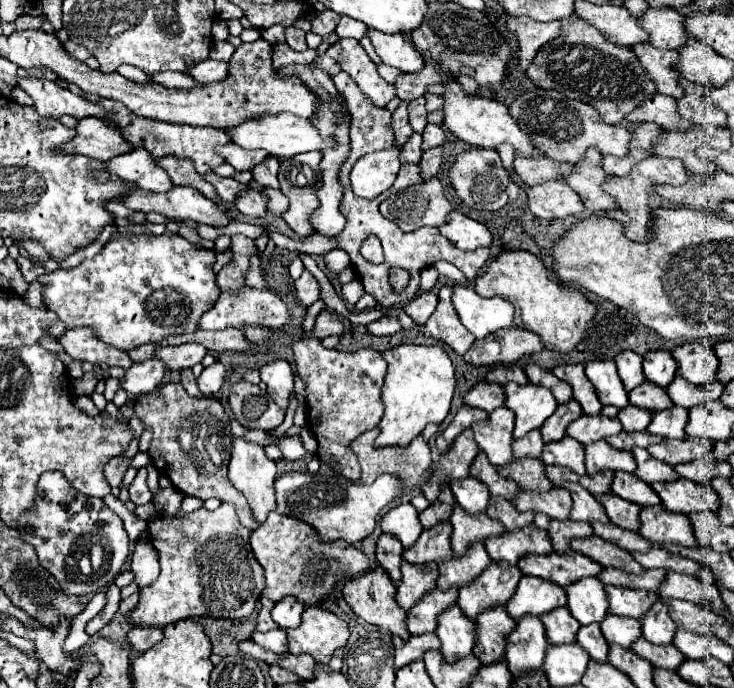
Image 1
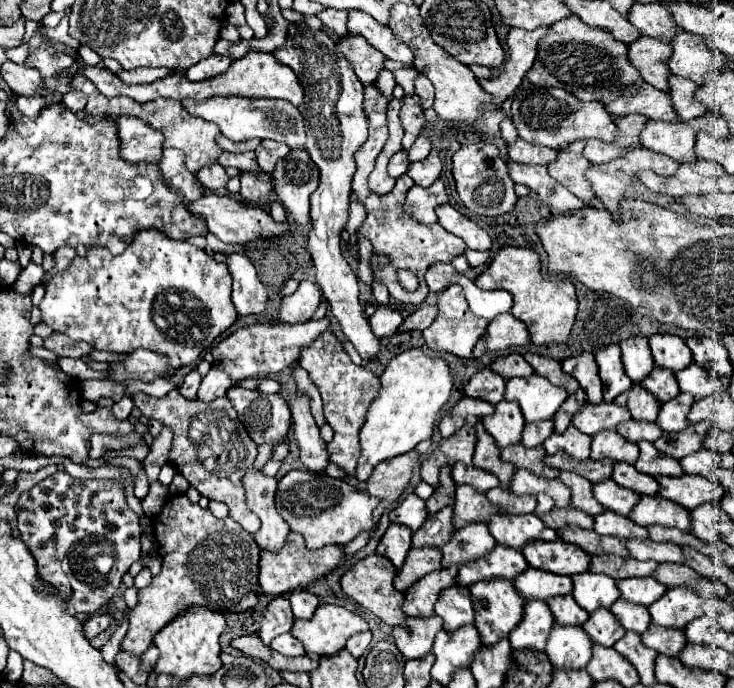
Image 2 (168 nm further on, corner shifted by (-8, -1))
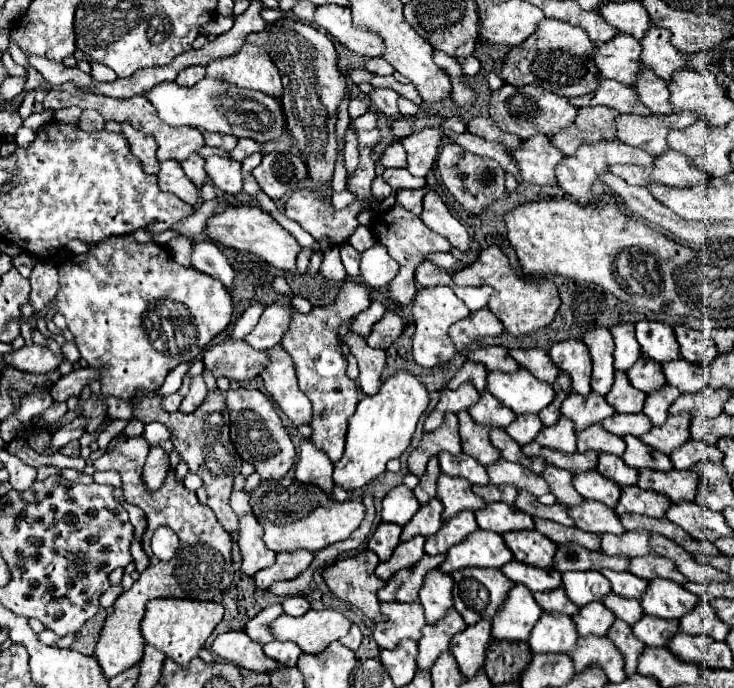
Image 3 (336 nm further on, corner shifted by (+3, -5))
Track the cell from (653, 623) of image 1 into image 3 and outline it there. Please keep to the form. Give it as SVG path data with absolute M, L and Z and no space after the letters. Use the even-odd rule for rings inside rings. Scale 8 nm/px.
M657 578L649 582L641 598L641 606L645 602L645 608L643 608L645 614L669 620L669 618L681 618L685 612L691 612L697 600L699 598L687 592L681 584L675 584L673 580Z

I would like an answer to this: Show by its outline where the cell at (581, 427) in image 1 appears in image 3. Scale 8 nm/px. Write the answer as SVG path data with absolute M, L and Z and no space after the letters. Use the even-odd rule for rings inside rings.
M571 392L561 404L561 414L569 416L569 420L575 422L575 430L581 432L591 424L613 416L615 410L597 392L589 392L587 396Z

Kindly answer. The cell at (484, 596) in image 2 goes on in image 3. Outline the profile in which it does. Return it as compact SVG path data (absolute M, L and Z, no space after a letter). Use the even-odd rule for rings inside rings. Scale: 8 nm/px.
M461 568L453 576L453 600L455 610L467 624L475 624L481 618L491 620L505 600L505 594L515 586L497 568Z

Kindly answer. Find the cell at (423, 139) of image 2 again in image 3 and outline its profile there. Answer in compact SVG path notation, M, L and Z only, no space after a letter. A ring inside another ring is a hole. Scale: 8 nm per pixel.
M393 142L391 146L385 148L381 156L381 164L385 168L407 168L407 154L399 142Z

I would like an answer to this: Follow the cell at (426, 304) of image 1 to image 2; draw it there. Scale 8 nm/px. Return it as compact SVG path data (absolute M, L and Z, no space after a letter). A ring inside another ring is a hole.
M422 304L414 314L410 314L400 330L426 330L436 320L438 306L436 304Z

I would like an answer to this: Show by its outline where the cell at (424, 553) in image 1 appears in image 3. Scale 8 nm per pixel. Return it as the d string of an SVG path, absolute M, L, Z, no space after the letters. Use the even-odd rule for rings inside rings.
M433 498L429 500L425 506L421 506L417 510L417 514L409 520L409 524L403 526L403 532L401 532L401 540L411 540L413 536L421 534L421 536L433 536L443 520L441 520L441 512L443 512L443 504L439 498Z

